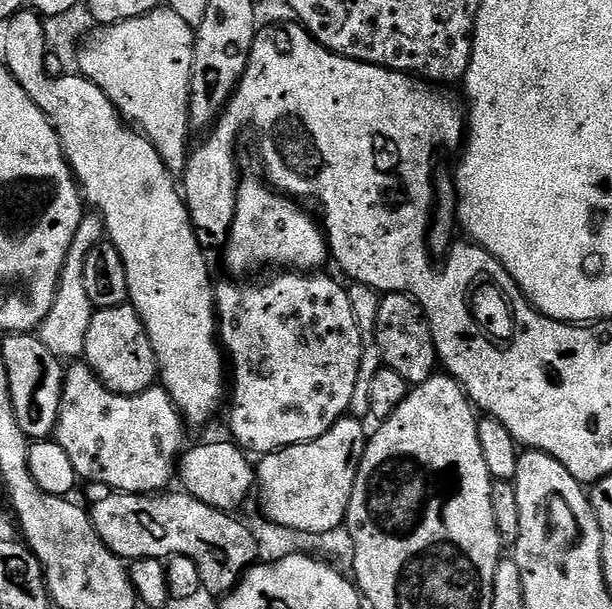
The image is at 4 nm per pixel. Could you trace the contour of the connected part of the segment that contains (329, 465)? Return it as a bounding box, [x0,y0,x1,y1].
[255,415,367,533]

